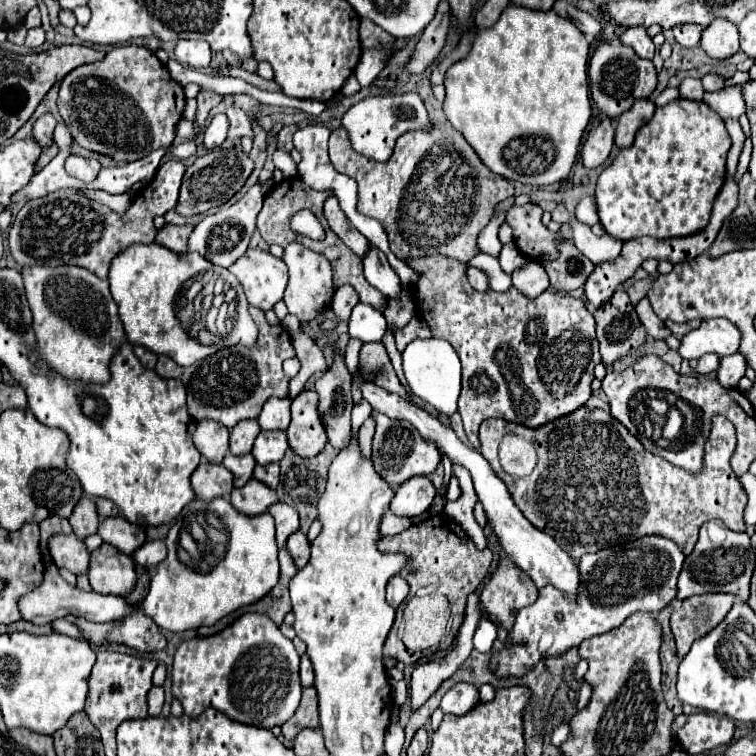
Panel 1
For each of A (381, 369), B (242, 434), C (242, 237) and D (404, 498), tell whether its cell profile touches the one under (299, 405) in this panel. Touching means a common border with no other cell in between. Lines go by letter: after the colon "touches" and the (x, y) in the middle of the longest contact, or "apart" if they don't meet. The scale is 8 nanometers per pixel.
A: apart
B: apart
C: apart
D: apart

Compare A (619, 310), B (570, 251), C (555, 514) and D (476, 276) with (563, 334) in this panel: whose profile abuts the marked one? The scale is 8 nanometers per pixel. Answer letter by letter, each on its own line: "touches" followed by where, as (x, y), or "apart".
A: touches (595, 335)
B: touches (560, 291)
C: touches (520, 423)
D: touches (472, 285)

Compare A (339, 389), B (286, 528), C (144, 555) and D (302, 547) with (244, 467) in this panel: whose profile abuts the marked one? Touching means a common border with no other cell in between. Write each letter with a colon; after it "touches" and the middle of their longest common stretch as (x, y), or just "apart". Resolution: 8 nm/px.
A: apart
B: apart
C: apart
D: apart

